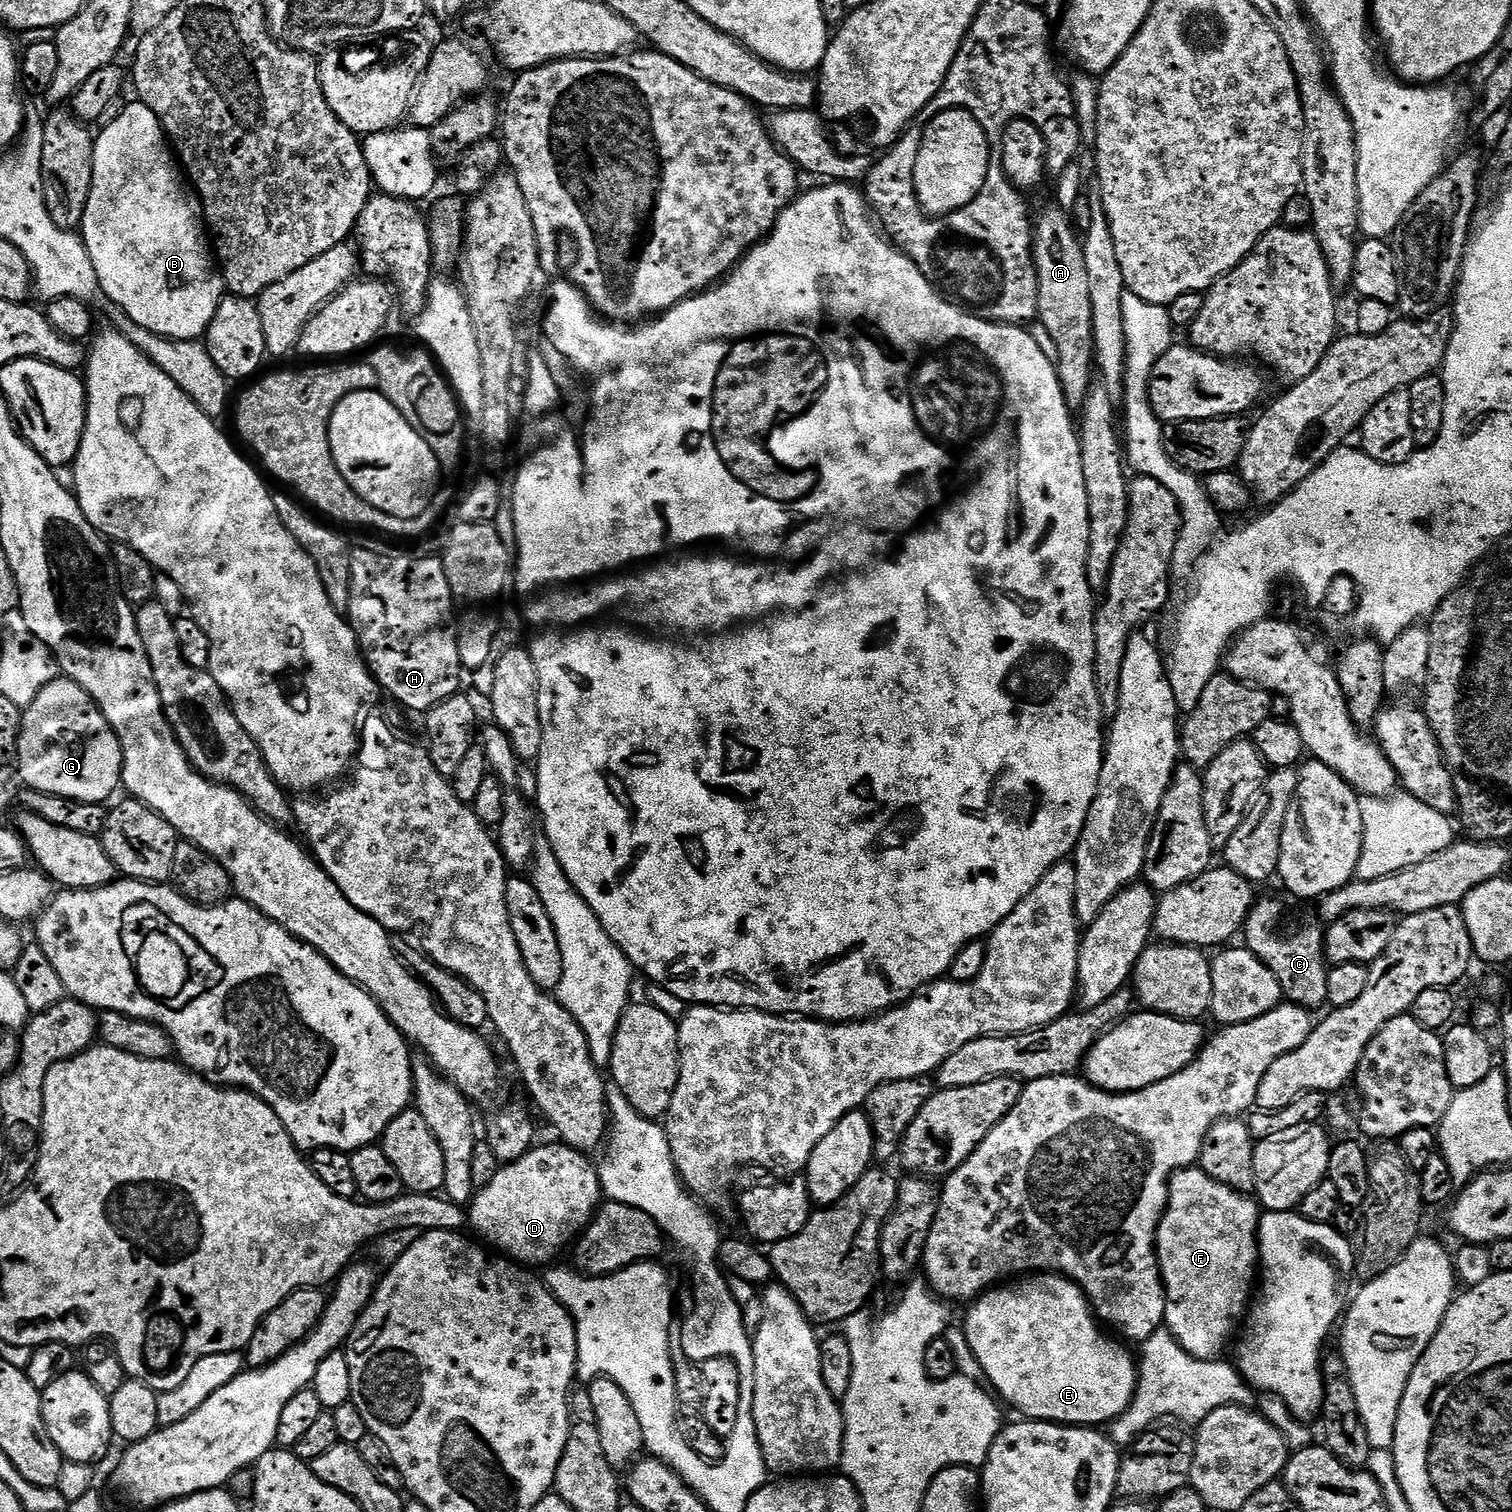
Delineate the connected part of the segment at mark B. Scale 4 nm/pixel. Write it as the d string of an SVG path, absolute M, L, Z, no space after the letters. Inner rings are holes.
M133 102L133 104L126 105L120 113L118 112L103 125L105 128L101 130L100 136L98 132L94 140L94 178L90 198L86 202L86 214L82 225L84 245L90 254L90 262L94 262L94 270L98 274L98 282L102 290L130 319L138 322L138 326L146 326L146 330L171 340L200 340L214 318L214 310L218 310L220 300L226 295L224 278L214 259L214 248L210 243L209 233L202 230L202 216L198 211L197 201L190 191L190 184L185 173L178 167L173 145L164 135L164 128L158 122L154 110L150 110L142 103Z

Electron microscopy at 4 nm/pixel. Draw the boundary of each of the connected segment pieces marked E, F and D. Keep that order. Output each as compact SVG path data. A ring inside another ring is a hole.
M1032 1274L1027 1278L1017 1279L1007 1286L993 1287L991 1290L983 1293L969 1308L972 1309L969 1310L968 1317L962 1320L962 1327L968 1339L970 1350L973 1351L974 1357L981 1364L981 1368L984 1371L984 1380L987 1383L992 1383L992 1386L990 1386L991 1391L1004 1404L1005 1402L1013 1404L1021 1412L1021 1417L1030 1420L1043 1420L1054 1424L1063 1424L1065 1426L1108 1426L1132 1405L1132 1399L1136 1393L1136 1381L1138 1379L1137 1361L1134 1359L1134 1356L1131 1356L1123 1348L1125 1345L1119 1339L1116 1339L1117 1341L1107 1340L1100 1333L1101 1325L1098 1323L1097 1317L1092 1311L1092 1305L1088 1303L1087 1298L1084 1297L1083 1290L1073 1280L1067 1280L1065 1276L1059 1274Z
M1198 1166L1182 1168L1173 1174L1168 1182L1168 1207L1164 1209L1164 1216L1156 1231L1156 1261L1160 1263L1160 1276L1164 1279L1164 1293L1166 1294L1166 1314L1163 1327L1175 1338L1185 1350L1199 1360L1214 1360L1221 1355L1220 1351L1228 1344L1228 1339L1237 1335L1242 1321L1250 1308L1250 1301L1254 1296L1254 1285L1258 1280L1258 1265L1260 1262L1260 1218L1262 1209L1251 1195L1236 1192L1230 1186L1222 1186L1222 1182L1214 1182L1210 1174L1206 1174Z
M555 1142L556 1144L538 1144L535 1145L522 1158L516 1159L515 1162L503 1165L498 1174L494 1176L489 1186L479 1189L469 1201L468 1204L468 1222L474 1229L484 1234L484 1238L491 1247L496 1246L497 1251L504 1253L513 1261L528 1266L536 1266L532 1264L551 1263L550 1261L571 1239L571 1242L581 1233L581 1230L592 1220L597 1208L601 1205L603 1197L603 1188L600 1184L600 1175L595 1163L585 1153L577 1151L563 1142Z

